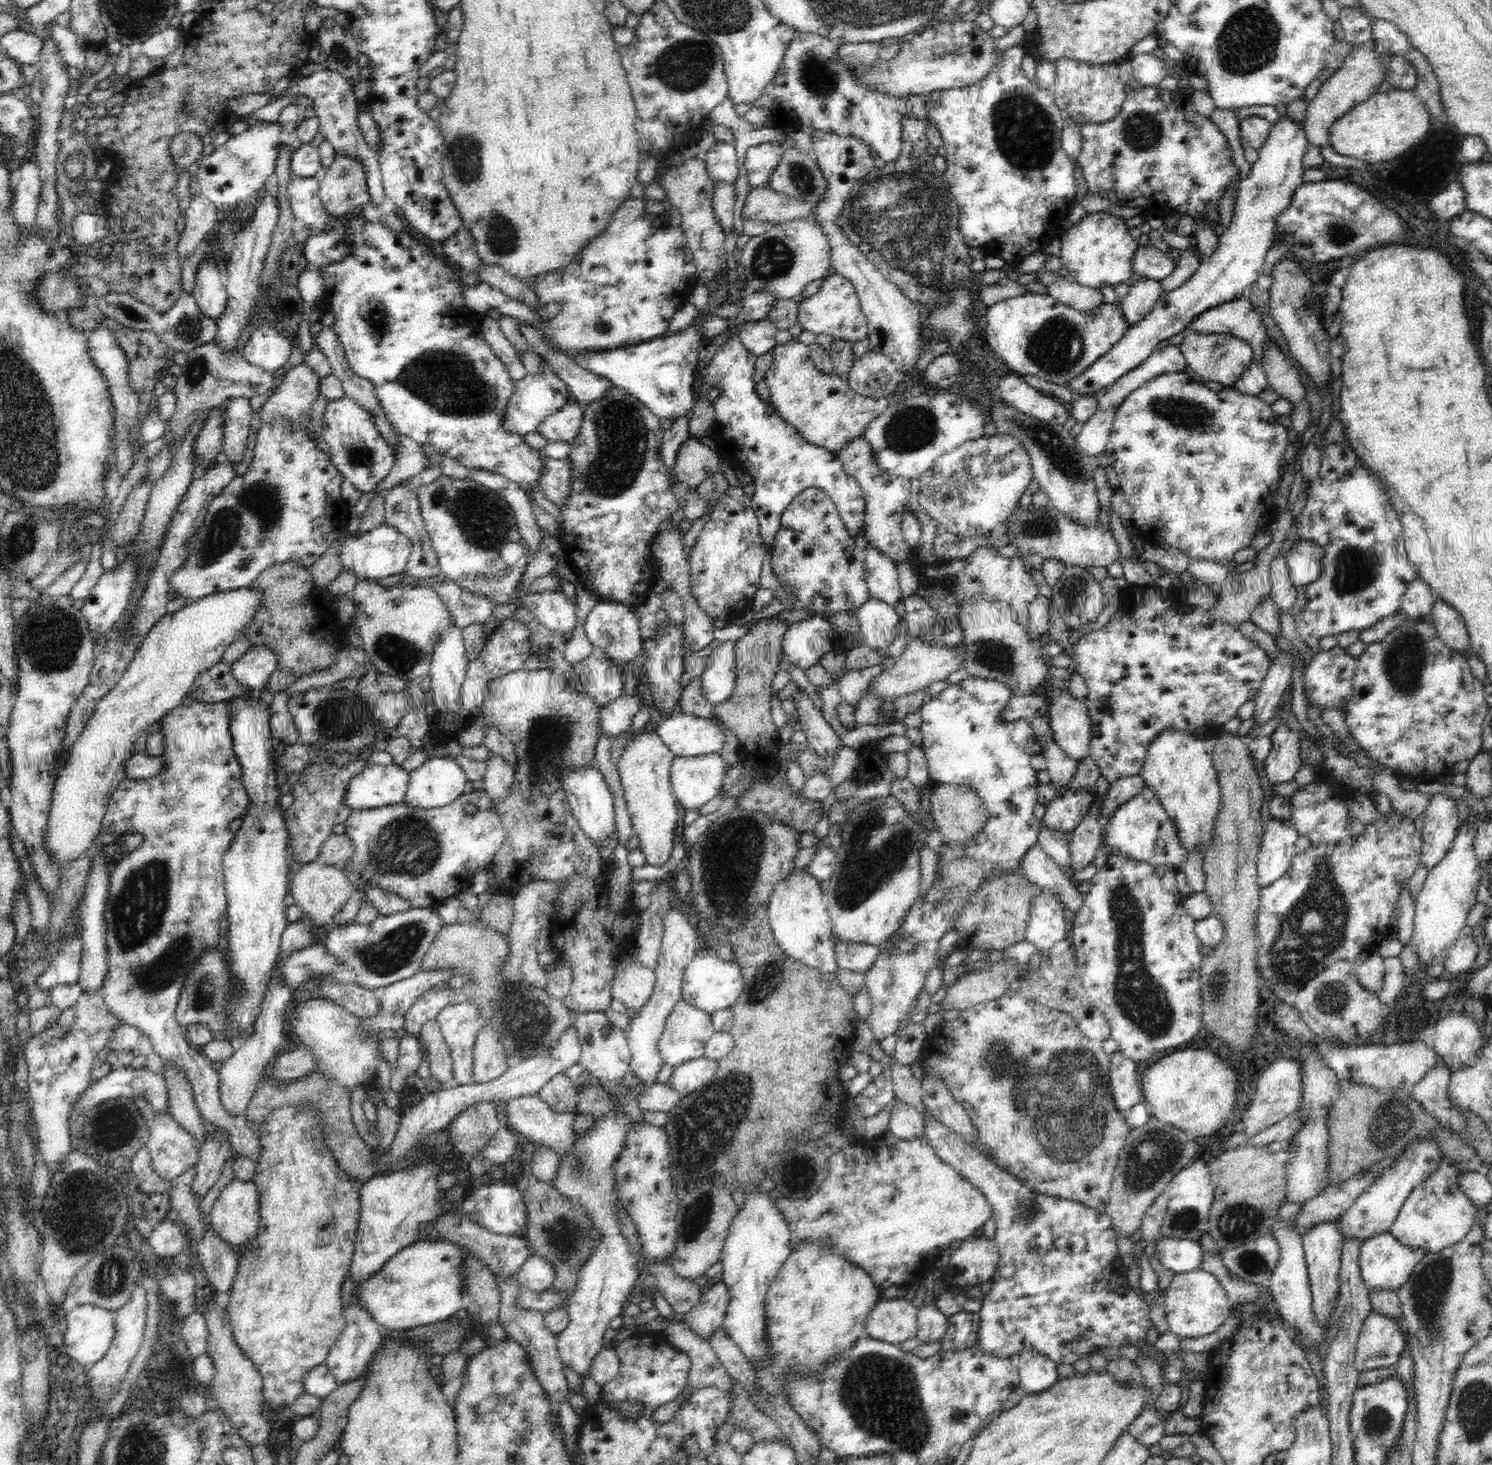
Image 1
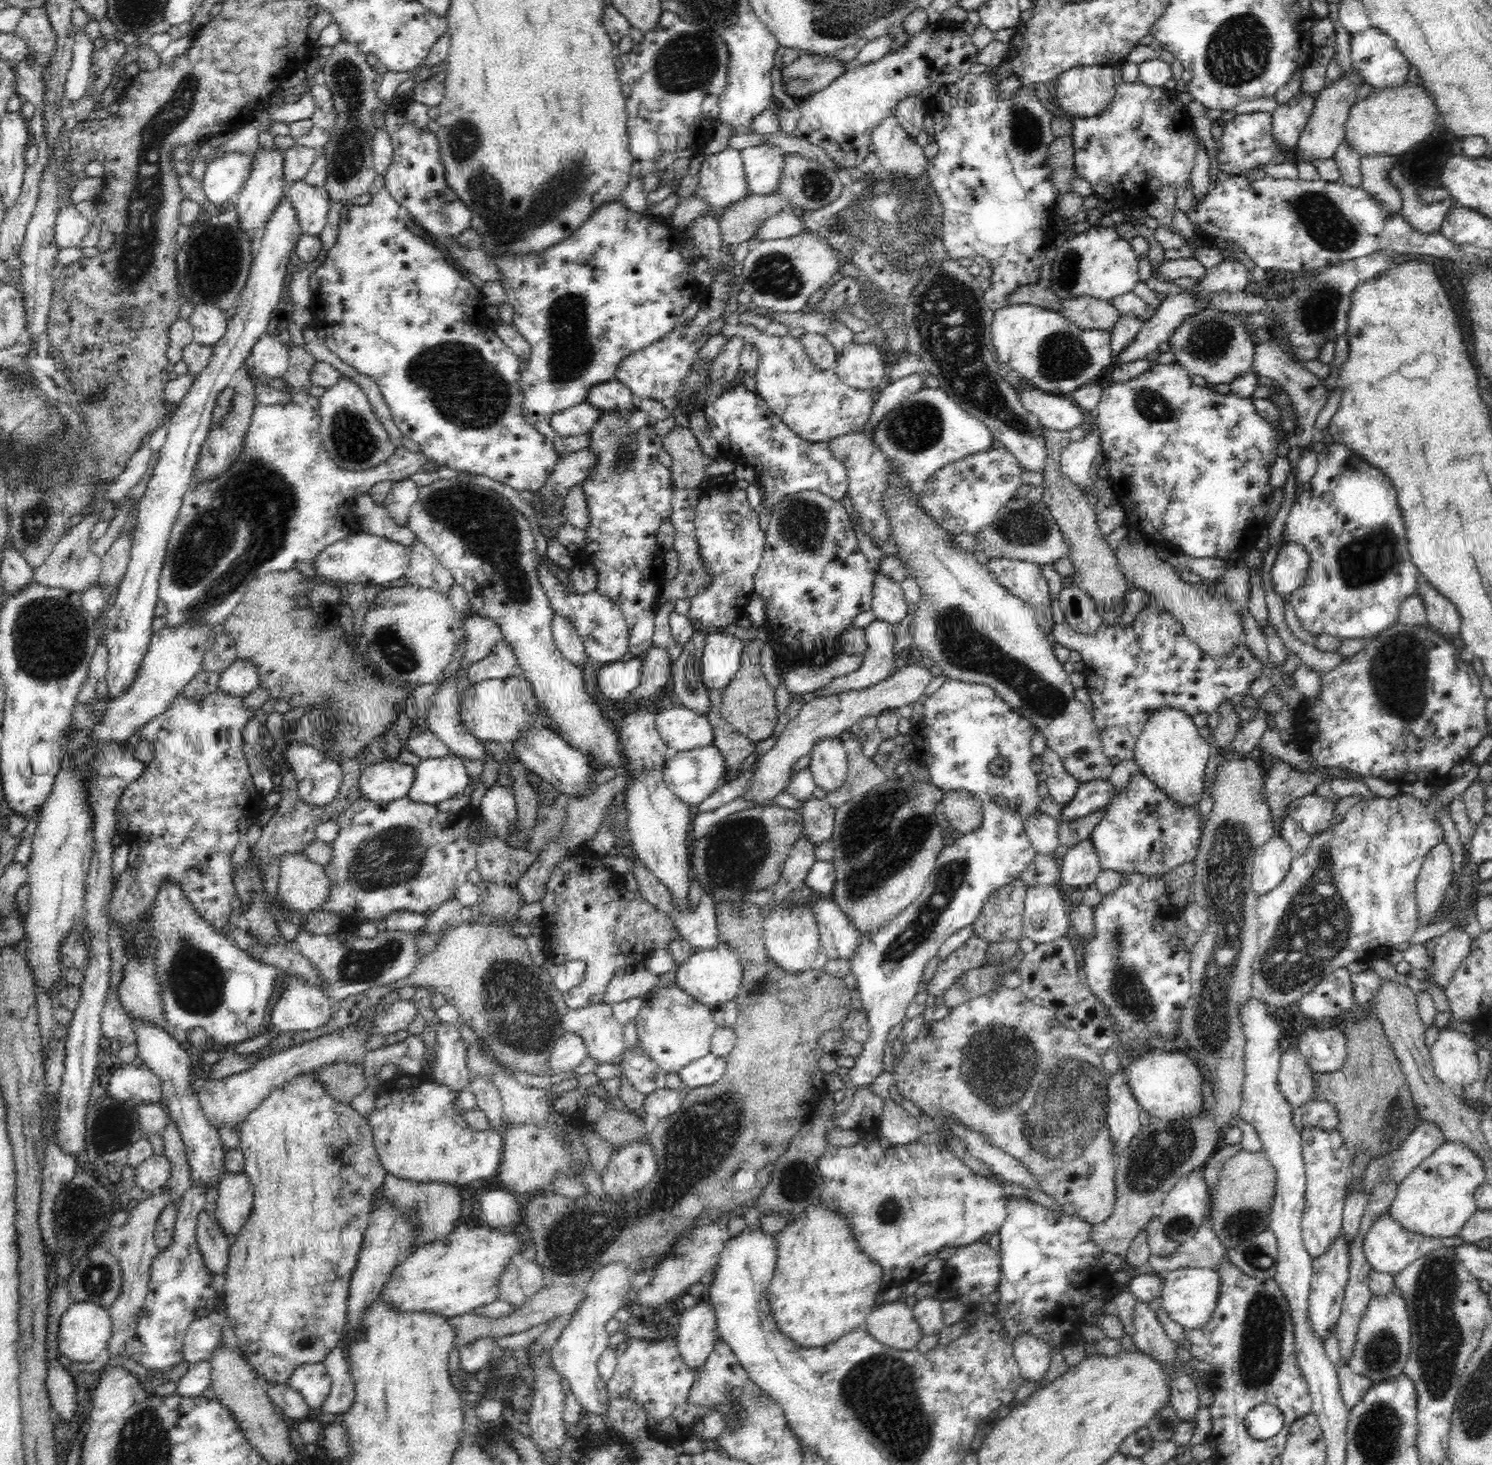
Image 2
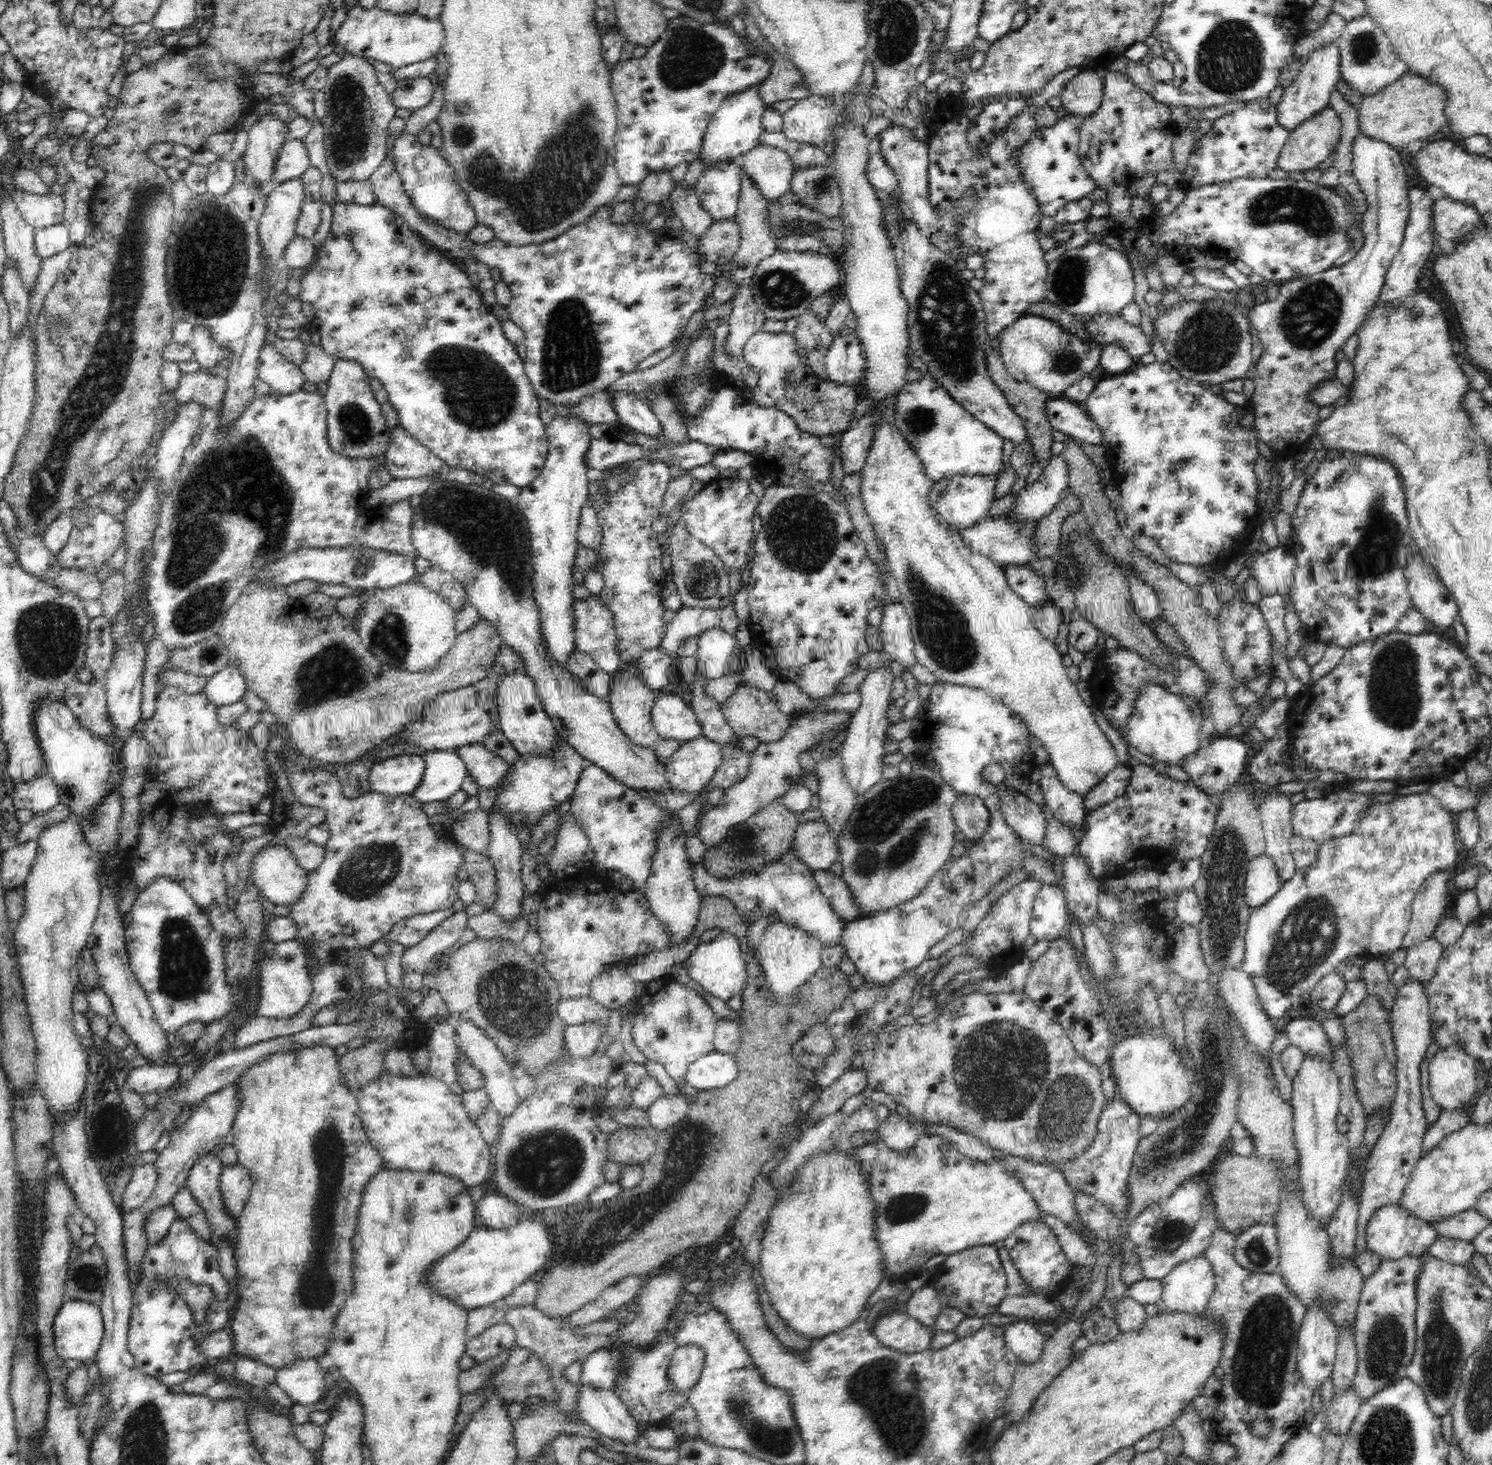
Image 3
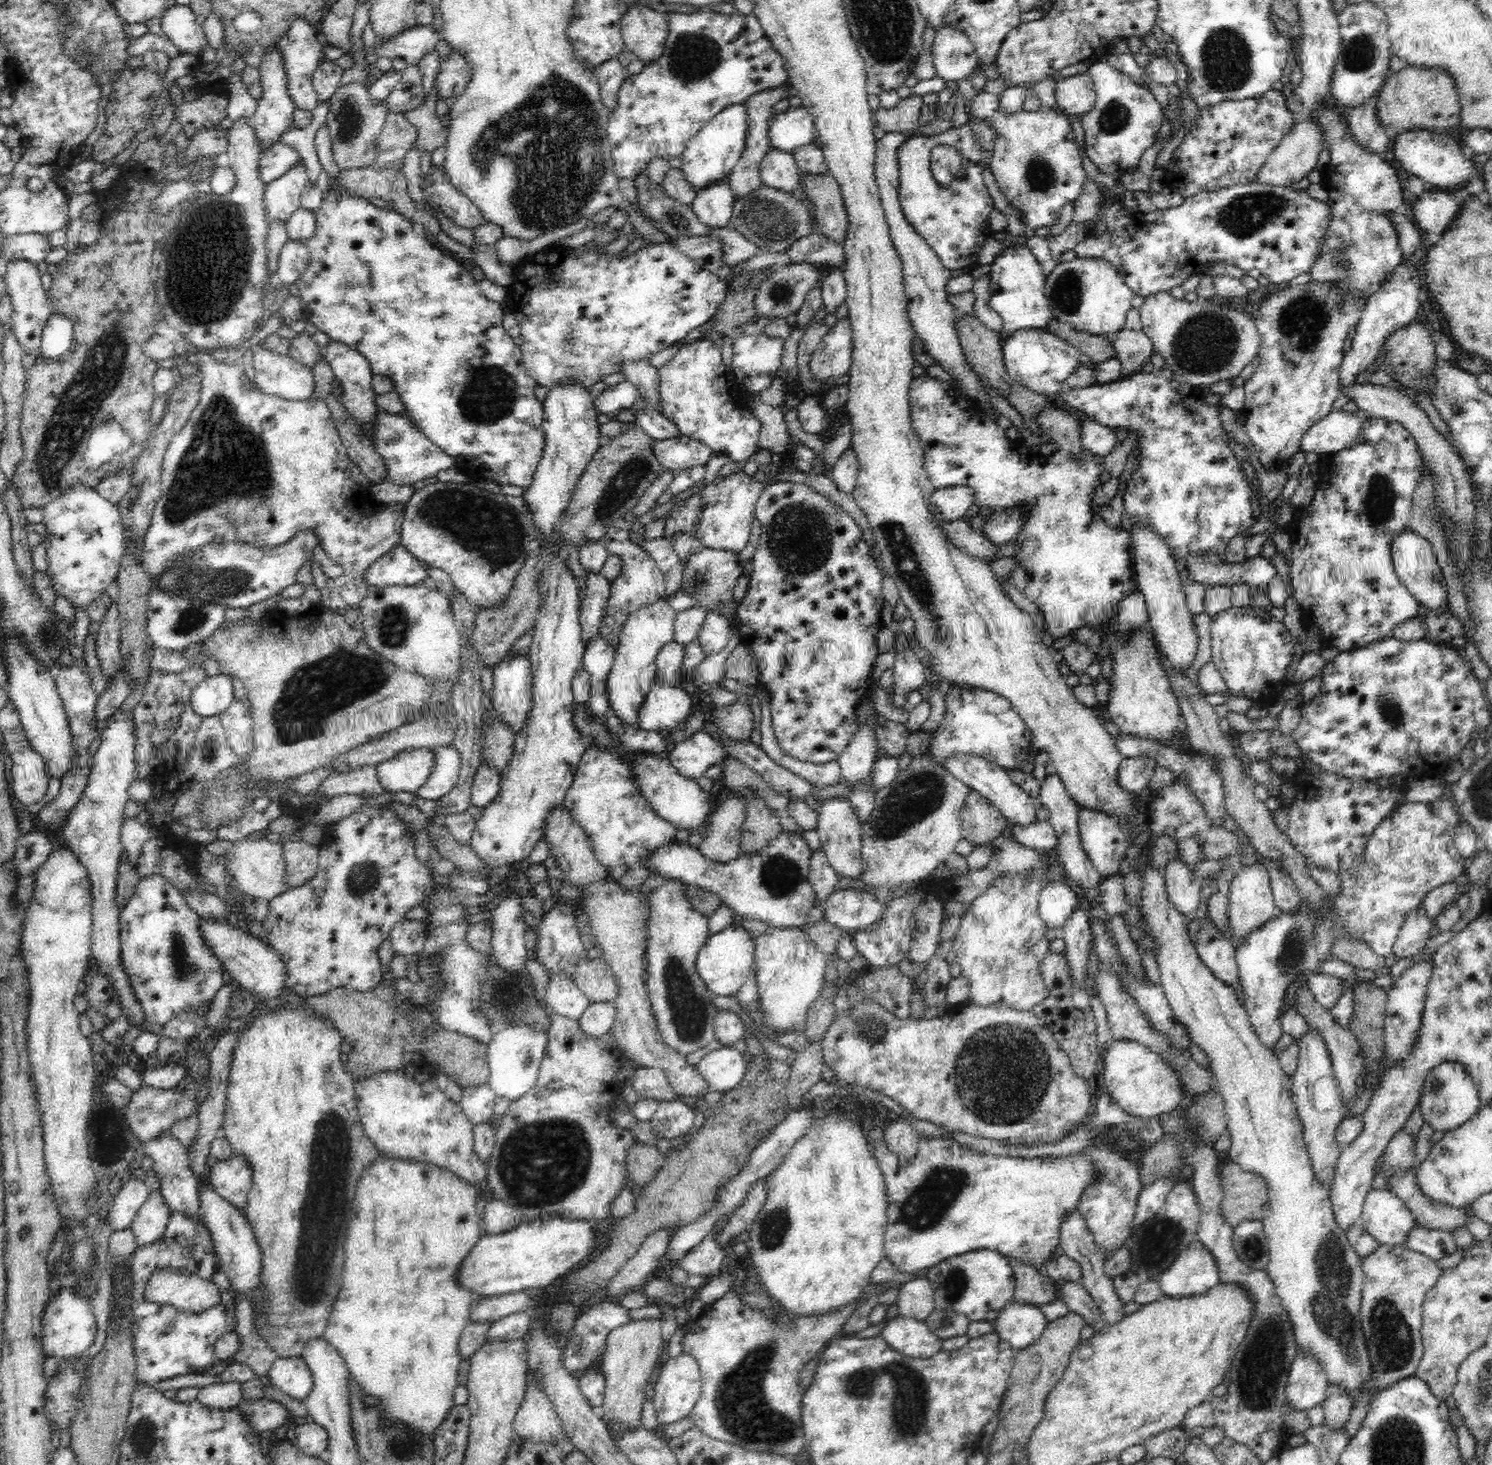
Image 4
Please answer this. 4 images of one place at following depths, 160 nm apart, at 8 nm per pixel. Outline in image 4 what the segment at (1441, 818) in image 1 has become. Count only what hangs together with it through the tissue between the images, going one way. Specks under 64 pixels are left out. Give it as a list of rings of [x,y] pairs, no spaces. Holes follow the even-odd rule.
[[[1420,903],[1408,913],[1399,930],[1392,953],[1399,959],[1417,955],[1434,931],[1434,920],[1428,917],[1428,913],[1424,911],[1424,907]]]

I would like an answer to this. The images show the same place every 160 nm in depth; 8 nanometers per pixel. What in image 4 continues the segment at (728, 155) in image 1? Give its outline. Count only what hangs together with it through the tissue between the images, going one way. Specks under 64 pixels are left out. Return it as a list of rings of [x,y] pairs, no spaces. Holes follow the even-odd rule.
[[[726,179],[697,192],[692,207],[702,224],[719,229],[731,220],[734,200],[735,194]]]

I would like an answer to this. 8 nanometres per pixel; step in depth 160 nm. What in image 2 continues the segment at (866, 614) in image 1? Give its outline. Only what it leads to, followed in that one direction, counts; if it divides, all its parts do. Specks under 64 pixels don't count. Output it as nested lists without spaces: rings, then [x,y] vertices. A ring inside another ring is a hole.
[[[876,619],[871,624],[868,624],[868,626],[866,626],[866,628],[863,630],[865,631],[868,650],[863,653],[864,662],[862,666],[860,666],[860,669],[854,670],[854,672],[850,672],[850,674],[837,676],[829,683],[826,683],[823,687],[820,687],[815,691],[800,695],[796,699],[792,699],[787,706],[788,716],[790,719],[796,719],[796,714],[800,712],[800,708],[804,706],[806,702],[814,700],[814,698],[835,695],[836,693],[849,690],[862,690],[868,688],[870,685],[878,684],[878,681],[888,678],[888,676],[890,676],[890,674],[896,670],[894,659],[894,628],[890,624],[887,624],[884,620]]]

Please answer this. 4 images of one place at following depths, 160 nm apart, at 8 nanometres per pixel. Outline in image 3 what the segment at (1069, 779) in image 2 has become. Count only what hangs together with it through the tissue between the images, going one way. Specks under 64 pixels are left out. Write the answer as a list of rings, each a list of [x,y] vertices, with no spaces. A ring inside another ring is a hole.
[[[1046,763],[1041,769],[1039,784],[1045,799],[1045,805],[1053,812],[1060,822],[1066,823],[1072,829],[1079,829],[1086,818],[1083,798],[1078,793],[1072,793],[1059,779],[1052,763]]]

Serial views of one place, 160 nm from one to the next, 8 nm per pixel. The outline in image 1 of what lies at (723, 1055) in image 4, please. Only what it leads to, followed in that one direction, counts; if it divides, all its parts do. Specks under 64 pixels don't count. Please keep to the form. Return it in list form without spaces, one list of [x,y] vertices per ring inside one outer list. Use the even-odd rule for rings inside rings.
[[[706,1057],[689,1060],[674,1067],[668,1085],[674,1088],[674,1091],[682,1098],[710,1083],[717,1070],[718,1062],[716,1060],[708,1060]]]

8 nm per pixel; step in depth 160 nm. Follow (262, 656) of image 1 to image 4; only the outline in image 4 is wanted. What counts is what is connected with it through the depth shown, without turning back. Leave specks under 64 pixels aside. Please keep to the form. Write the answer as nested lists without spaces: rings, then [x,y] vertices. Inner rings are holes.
[[[219,673],[206,677],[190,694],[190,703],[194,711],[202,718],[220,715],[235,699],[232,677]]]

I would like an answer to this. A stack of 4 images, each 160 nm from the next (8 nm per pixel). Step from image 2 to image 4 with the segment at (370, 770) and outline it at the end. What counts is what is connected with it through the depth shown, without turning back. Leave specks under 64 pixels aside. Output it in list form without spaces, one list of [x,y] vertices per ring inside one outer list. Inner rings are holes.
[[[435,748],[402,750],[396,756],[377,764],[379,785],[388,792],[416,793],[432,772],[434,751]]]

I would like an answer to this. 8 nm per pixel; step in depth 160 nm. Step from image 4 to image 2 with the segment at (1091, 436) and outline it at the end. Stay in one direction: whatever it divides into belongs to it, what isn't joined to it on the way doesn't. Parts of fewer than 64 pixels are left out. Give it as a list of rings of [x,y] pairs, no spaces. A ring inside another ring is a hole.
[[[1031,387],[1020,388],[1017,394],[1023,407],[1038,416],[1045,428],[1065,432],[1076,426],[1085,426],[1089,418],[1069,396],[1052,395]]]

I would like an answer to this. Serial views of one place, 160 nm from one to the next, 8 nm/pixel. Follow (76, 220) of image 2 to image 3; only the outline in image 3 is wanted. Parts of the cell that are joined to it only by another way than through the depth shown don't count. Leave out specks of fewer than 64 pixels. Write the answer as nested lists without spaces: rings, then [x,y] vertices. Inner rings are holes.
[[[65,222],[55,224],[50,228],[35,229],[34,238],[35,253],[43,260],[73,248],[70,229],[68,229]]]

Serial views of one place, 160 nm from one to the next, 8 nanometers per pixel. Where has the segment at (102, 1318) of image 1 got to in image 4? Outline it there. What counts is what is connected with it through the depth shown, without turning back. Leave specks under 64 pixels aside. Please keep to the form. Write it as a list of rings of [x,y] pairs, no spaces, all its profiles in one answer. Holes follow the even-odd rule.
[[[58,1287],[55,1297],[46,1302],[46,1308],[44,1308],[44,1314],[42,1316],[42,1347],[45,1356],[54,1358],[70,1359],[71,1357],[82,1355],[86,1353],[90,1345],[96,1338],[96,1318],[91,1310],[91,1304],[79,1296],[74,1288]]]

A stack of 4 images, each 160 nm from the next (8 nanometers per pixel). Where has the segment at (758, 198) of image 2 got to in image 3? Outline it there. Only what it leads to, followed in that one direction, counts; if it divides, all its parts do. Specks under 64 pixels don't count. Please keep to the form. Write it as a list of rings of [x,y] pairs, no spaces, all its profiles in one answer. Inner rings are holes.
[[[734,217],[728,220],[714,221],[699,238],[698,256],[712,264],[725,264],[727,268],[733,262],[734,254],[742,241],[738,223]]]

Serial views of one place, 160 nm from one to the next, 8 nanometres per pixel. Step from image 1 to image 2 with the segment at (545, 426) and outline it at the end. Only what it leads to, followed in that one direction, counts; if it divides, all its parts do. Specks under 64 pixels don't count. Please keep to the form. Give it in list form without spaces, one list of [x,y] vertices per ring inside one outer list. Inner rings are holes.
[[[584,401],[553,414],[549,418],[550,426],[558,437],[580,436],[590,432],[600,411],[600,408]]]

